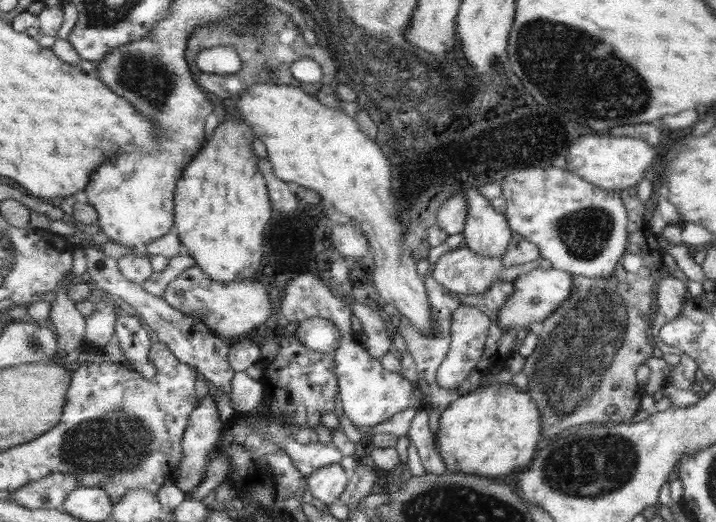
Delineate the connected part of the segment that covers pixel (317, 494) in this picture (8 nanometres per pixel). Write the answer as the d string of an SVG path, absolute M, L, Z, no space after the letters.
M339 462L319 468L308 477L308 488L317 504L339 502L339 498L346 492L350 478L347 478L347 470Z

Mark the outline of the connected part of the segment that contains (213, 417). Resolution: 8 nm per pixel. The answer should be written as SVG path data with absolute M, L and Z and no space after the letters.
M206 395L194 408L194 413L191 414L190 422L188 423L186 433L183 438L183 460L179 472L177 472L177 481L175 485L185 494L197 489L205 477L205 471L209 464L209 455L213 453L213 449L217 447L217 443L223 437L225 424L221 422L221 414L217 410L215 397Z

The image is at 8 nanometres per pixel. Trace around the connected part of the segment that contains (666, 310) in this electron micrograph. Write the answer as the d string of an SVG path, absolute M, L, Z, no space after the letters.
M671 276L659 280L654 295L656 301L655 315L658 319L652 322L649 327L652 337L656 337L660 328L665 322L669 322L677 317L683 302L688 296L686 284Z

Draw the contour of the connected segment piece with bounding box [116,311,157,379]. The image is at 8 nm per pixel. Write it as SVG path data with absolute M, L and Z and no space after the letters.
M121 312L117 320L116 336L125 358L147 379L155 377L157 368L149 359L150 347L155 341L154 336L142 320L137 320L127 312Z

